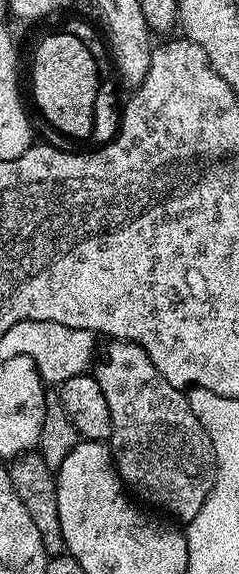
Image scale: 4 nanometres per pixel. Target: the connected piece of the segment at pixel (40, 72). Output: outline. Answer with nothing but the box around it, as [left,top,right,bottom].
[30,30,100,141]

